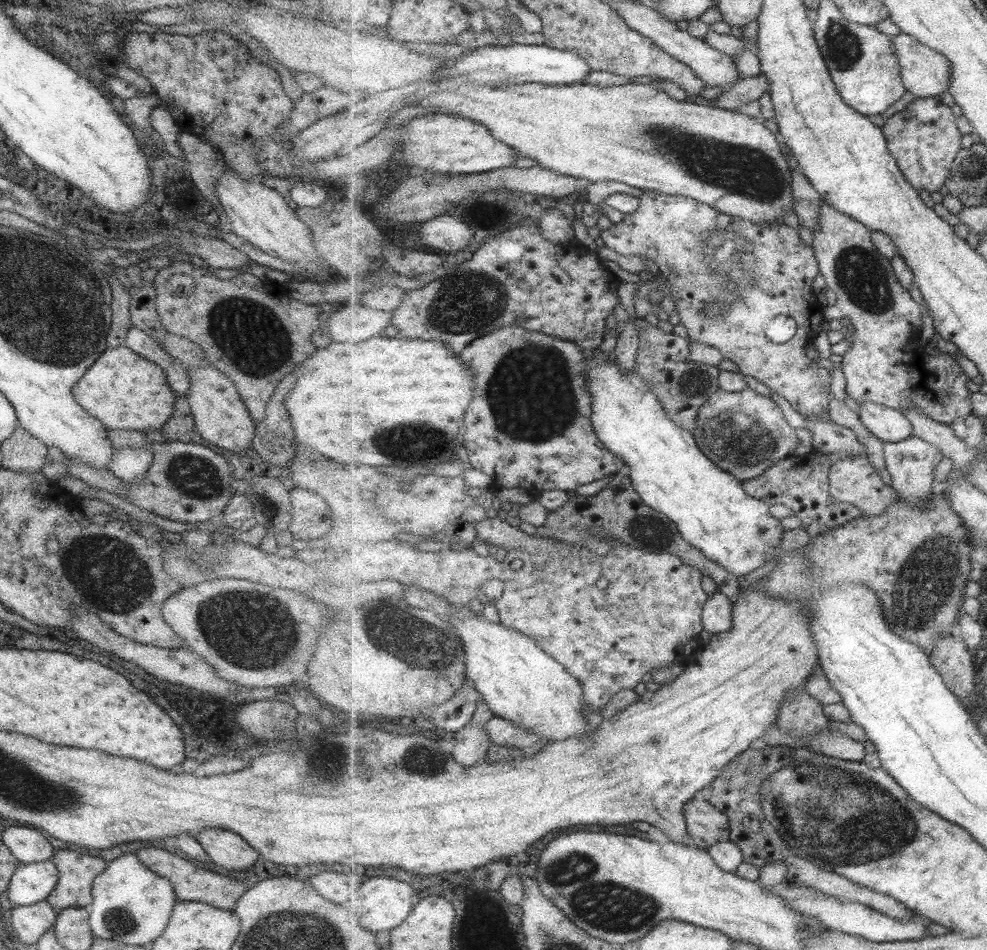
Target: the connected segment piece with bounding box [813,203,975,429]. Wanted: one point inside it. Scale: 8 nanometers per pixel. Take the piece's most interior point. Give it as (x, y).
(887, 353)

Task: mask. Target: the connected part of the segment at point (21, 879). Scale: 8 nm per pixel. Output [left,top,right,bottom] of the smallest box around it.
[6,860,59,906]

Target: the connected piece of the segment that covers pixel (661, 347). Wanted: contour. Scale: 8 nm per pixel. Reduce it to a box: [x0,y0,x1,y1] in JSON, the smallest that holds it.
[637,326,722,433]

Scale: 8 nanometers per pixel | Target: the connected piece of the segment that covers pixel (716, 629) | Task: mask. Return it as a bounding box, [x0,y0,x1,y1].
[703,590,735,634]

